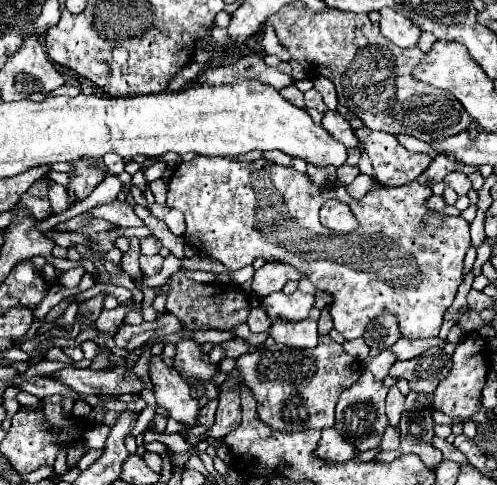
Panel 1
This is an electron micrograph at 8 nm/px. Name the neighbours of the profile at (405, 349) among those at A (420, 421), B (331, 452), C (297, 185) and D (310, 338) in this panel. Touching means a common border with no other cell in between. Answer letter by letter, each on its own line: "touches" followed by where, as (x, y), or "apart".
A: apart
B: apart
C: touches (419, 338)
D: apart

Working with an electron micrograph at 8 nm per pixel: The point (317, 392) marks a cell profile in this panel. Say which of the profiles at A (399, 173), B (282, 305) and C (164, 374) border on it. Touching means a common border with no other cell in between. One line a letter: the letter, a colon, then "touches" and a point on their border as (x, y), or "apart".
A: apart
B: apart
C: apart

